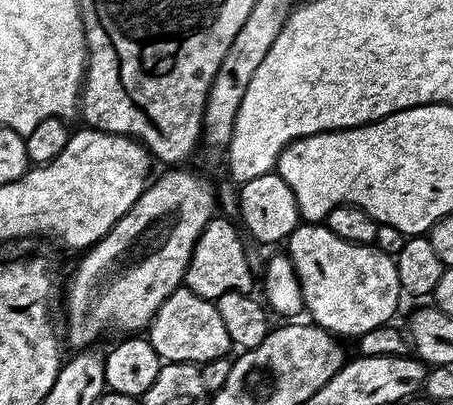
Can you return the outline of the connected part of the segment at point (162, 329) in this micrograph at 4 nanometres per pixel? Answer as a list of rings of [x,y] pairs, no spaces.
[[[188,288],[171,292],[155,312],[147,327],[147,337],[155,352],[165,362],[204,364],[224,358],[231,350],[227,328],[217,311],[216,301],[199,296]]]

